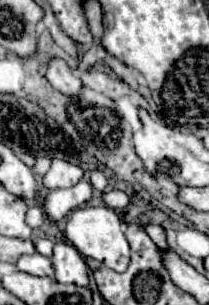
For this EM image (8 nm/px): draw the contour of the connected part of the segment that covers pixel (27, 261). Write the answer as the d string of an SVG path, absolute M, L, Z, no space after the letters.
M32 253L32 255L22 255L16 263L16 267L24 273L36 275L36 277L54 277L54 267L50 263L48 257L40 255L40 253Z

